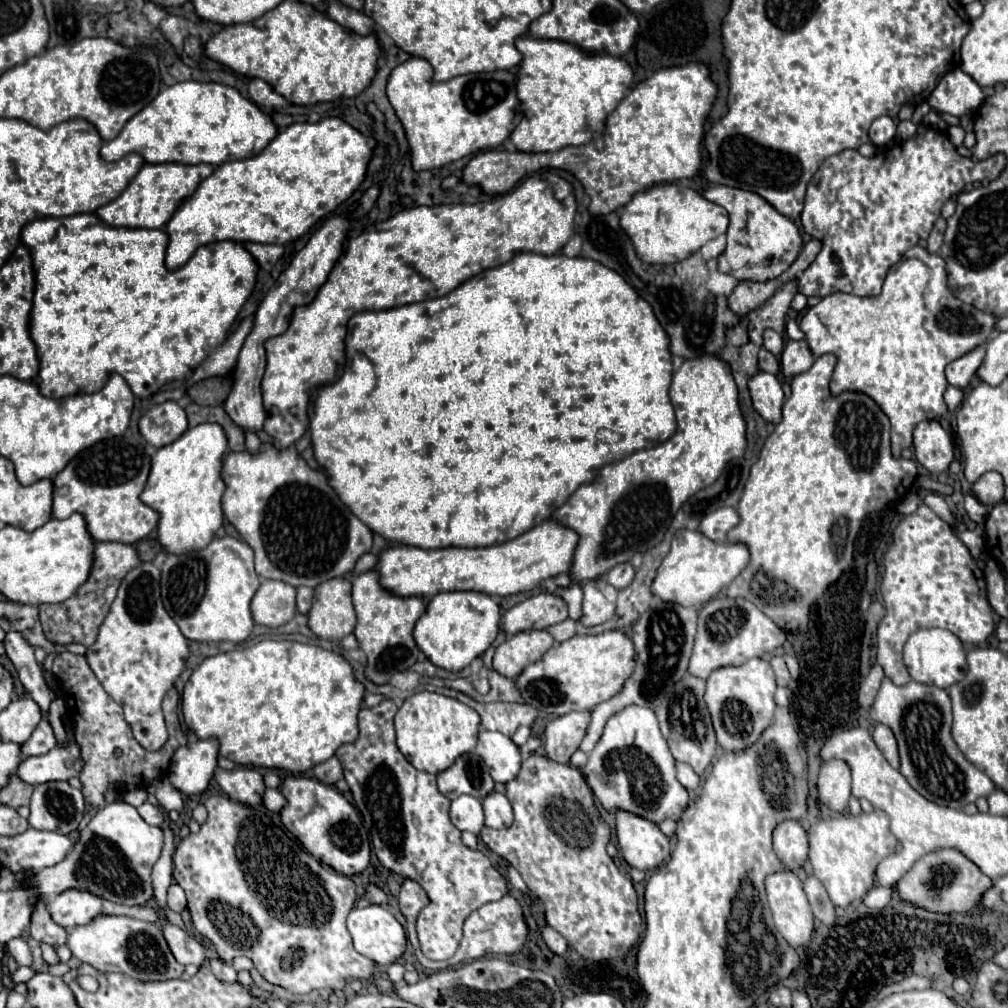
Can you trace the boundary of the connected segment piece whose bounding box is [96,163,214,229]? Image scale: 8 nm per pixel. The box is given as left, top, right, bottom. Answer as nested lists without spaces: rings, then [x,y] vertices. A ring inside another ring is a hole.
[[[146,163],[140,173],[130,181],[126,191],[114,201],[106,203],[96,211],[96,215],[114,227],[146,227],[146,229],[164,229],[168,219],[172,219],[174,211],[196,191],[196,187],[212,175],[214,167],[208,163],[200,165],[182,165],[182,163]]]

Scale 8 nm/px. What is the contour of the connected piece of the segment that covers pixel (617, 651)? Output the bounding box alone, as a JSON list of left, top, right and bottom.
[514,631,634,715]

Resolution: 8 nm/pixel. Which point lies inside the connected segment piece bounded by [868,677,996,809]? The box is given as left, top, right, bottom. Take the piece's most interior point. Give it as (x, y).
(920, 715)

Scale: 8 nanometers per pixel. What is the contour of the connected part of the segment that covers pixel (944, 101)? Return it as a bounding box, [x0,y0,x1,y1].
[928,69,986,117]

